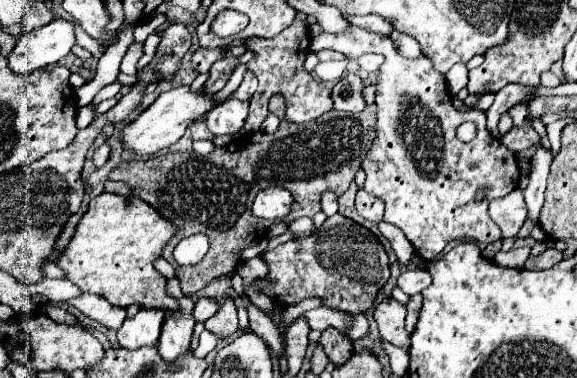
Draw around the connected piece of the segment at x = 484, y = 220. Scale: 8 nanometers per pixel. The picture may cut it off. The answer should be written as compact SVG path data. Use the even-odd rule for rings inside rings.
M353 26L347 34L327 34L321 32L319 36L311 38L309 52L319 52L323 48L333 48L343 52L345 56L357 58L359 54L373 52L383 54L385 64L379 68L379 82L377 82L377 138L371 144L371 150L367 158L363 158L363 168L367 174L365 190L371 196L377 196L385 202L385 216L383 220L389 224L395 224L405 232L405 236L411 240L415 250L423 260L433 260L451 240L477 240L485 244L493 244L495 240L501 240L501 228L493 224L493 220L487 214L487 206L495 198L503 198L519 184L519 166L517 158L511 150L507 150L497 138L489 134L485 128L485 114L481 110L457 110L451 102L451 92L447 90L445 76L437 70L433 70L429 58L419 60L407 60L399 56L393 42L385 34L375 34L365 28ZM465 120L473 120L477 124L477 136L471 142L461 142L455 136L455 130ZM477 190L487 190L487 198L477 200Z

